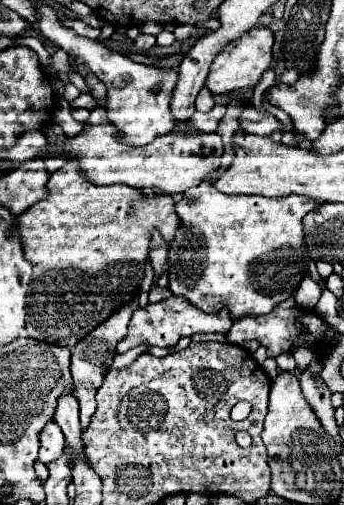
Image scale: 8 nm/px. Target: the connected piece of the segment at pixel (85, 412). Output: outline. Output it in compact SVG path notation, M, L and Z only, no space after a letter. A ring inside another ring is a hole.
M131 304L119 308L115 314L111 314L103 324L99 324L91 334L87 334L77 346L71 348L71 374L73 374L73 382L75 382L75 396L79 400L79 412L81 412L81 428L85 430L93 412L95 412L95 394L99 390L99 386L103 384L103 376L107 366L111 364L113 356L115 356L115 346L117 342L127 334L127 324L131 320L133 308Z

